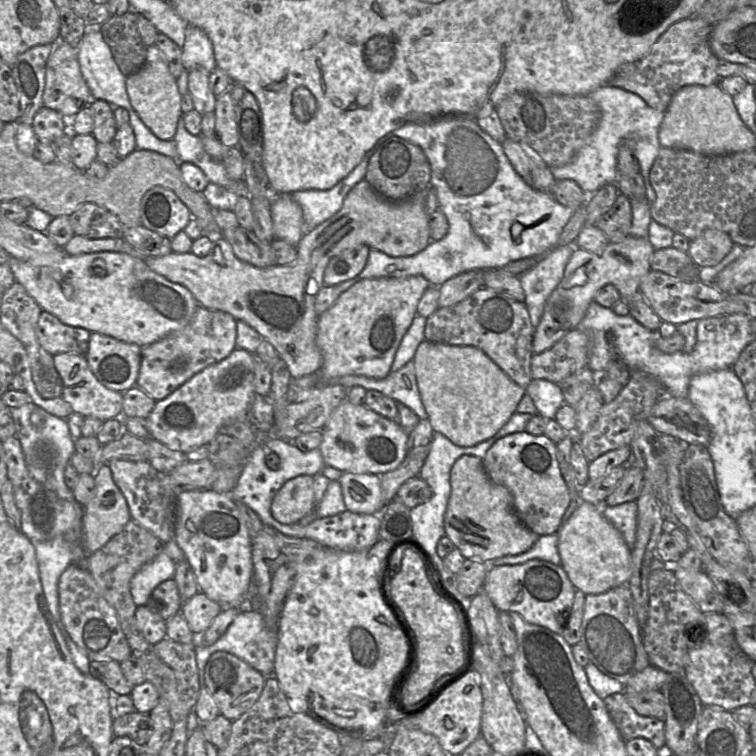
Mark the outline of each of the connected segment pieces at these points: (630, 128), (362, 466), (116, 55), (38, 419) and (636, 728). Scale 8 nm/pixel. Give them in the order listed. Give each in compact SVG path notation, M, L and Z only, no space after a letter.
M609 84L597 88L587 96L600 107L602 113L600 122L571 162L550 168L553 177L556 181L573 180L589 196L606 184L616 183L619 145L624 139L632 139L636 142L635 157L643 176L646 199L652 204L656 199L656 193L650 183L649 175L661 146L658 132L665 112L651 108L637 94Z
M346 399L334 409L322 429L319 450L325 465L342 473L381 476L403 462L409 451L408 437L408 432L399 422L381 416L364 404L355 405Z
M128 10L121 15L111 15L99 26L115 63L126 77L137 72L146 60L147 46L137 28L138 14Z
M32 401L21 407L10 408L10 415L16 426L16 437L19 439L27 469L33 479L60 498L75 501L75 497L64 480L64 471L76 452L75 440L70 432L66 419L59 418L40 408Z
M624 692L611 694L603 700L610 717L625 741L645 738L662 753L667 752L663 719L638 714L628 703Z

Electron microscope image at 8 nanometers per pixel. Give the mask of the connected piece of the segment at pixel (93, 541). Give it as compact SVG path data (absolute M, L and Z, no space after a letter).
M107 464L98 465L94 472L94 480L94 496L84 507L84 514L82 517L82 545L86 554L92 554L102 548L132 519L127 501L121 490L113 481L112 472Z

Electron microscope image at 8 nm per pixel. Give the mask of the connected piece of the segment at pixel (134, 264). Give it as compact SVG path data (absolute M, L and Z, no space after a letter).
M63 248L43 253L28 261L9 259L15 281L38 303L43 311L56 316L62 323L111 336L140 347L156 342L184 328L199 304L183 285L174 283L151 270L144 260L121 252L96 252L69 255Z

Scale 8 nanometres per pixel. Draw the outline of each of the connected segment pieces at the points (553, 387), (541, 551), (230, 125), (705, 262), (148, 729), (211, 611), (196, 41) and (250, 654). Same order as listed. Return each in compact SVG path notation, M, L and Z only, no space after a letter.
M532 379L525 389L536 407L537 414L546 420L554 419L558 409L565 404L561 388L557 383Z
M558 534L540 536L526 552L494 559L489 562L489 566L517 565L532 559L540 559L556 565L561 565L558 551Z
M230 89L217 97L214 111L216 136L225 147L238 147L239 138Z
M709 229L690 241L688 254L699 267L715 266L731 251L733 245L727 233Z
M133 712L115 716L112 723L114 737L128 737L138 745L144 746L153 732L149 713Z
M198 592L183 603L181 614L197 636L203 634L222 610L222 605L211 600L203 592Z
M186 26L182 63L188 72L193 69L211 72L216 67L212 42L207 34L196 26Z
M241 610L233 619L227 631L212 645L202 646L198 644L195 648L196 663L203 686L203 672L209 657L217 651L231 653L264 676L274 676L274 661L277 645L277 631L270 630L259 611Z

